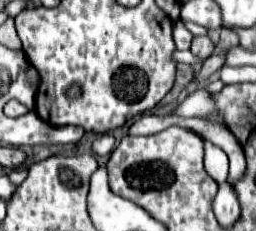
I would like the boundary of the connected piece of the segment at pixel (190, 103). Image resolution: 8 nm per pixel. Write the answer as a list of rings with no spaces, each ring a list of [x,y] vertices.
[[[197,90],[193,94],[189,94],[173,112],[169,112],[171,116],[179,116],[179,118],[191,118],[191,116],[207,116],[211,112],[211,98],[209,92],[205,90]]]

